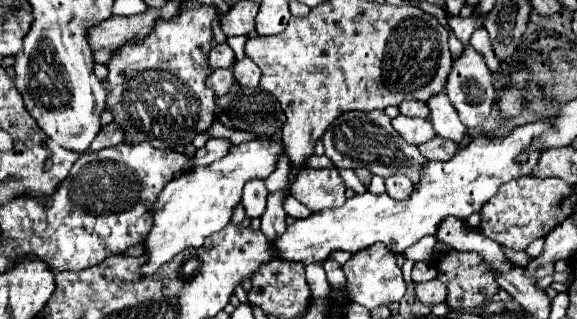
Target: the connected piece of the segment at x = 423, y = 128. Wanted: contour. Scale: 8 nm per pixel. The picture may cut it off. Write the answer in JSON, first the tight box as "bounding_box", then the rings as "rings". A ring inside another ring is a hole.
{"bounding_box":[393,114,435,146],"rings":[[[399,114],[397,118],[393,118],[393,128],[405,138],[405,142],[415,146],[435,138],[435,130],[431,128],[429,120],[419,120],[419,118],[409,118]]]}

